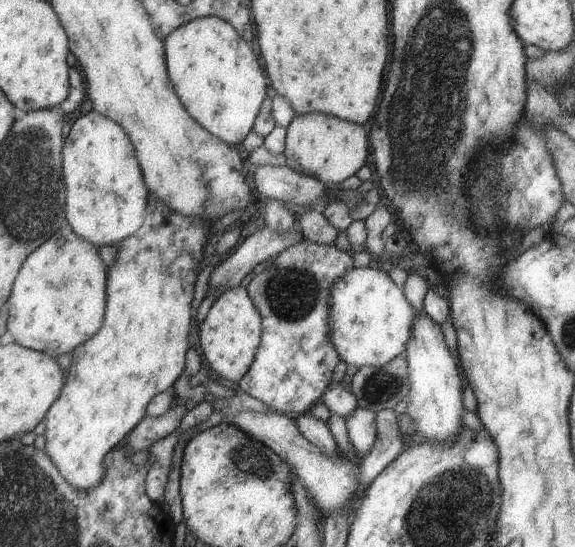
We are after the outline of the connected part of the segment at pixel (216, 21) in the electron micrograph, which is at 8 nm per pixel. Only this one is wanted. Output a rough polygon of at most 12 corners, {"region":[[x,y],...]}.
{"region":[[216,16],[164,39],[186,111],[240,148],[270,84],[251,42]]}

